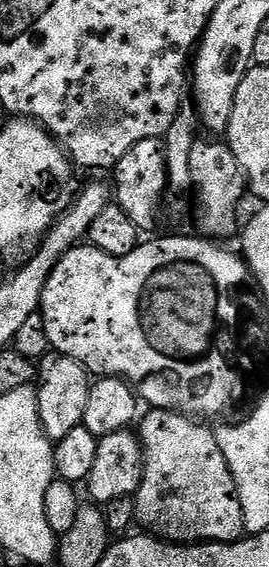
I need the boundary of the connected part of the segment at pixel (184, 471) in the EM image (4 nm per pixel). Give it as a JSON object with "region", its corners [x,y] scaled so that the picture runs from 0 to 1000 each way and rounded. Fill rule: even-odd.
{"region":[[[569,721],[550,727],[558,732],[520,741],[517,765],[524,769],[524,785],[539,792],[539,832],[532,848],[517,855],[502,885],[509,889],[509,922],[520,924],[550,942],[606,951],[636,958],[669,958],[677,961],[714,961],[721,958],[874,958],[914,942],[911,921],[903,919],[903,898],[881,875],[881,857],[866,847],[859,827],[844,820],[844,806],[829,806],[829,792],[814,792],[814,778],[784,751],[758,753],[758,744],[706,735],[699,730],[669,725],[632,725],[625,721]]]}

